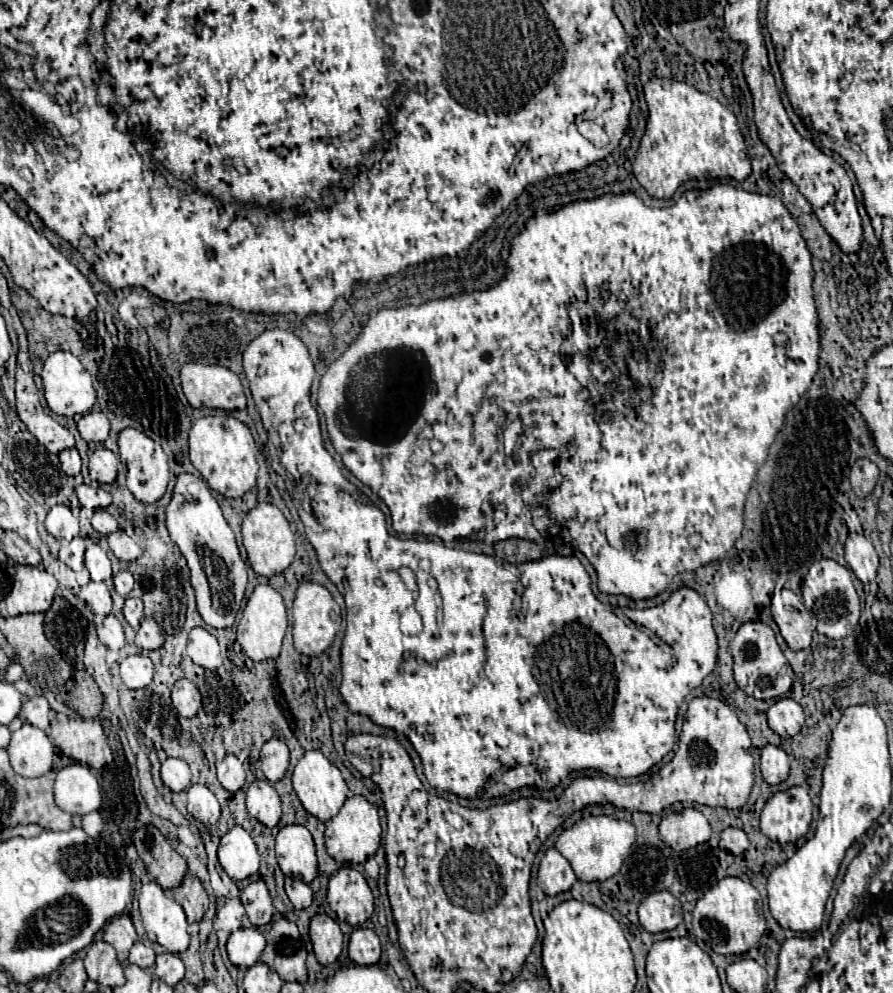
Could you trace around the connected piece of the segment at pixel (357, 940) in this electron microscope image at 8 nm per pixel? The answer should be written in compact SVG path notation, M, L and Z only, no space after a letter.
M356 929L350 935L348 957L358 965L374 965L380 959L380 941L372 929Z

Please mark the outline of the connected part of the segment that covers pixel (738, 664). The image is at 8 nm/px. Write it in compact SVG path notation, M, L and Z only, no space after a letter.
M760 621L744 623L736 637L730 641L730 653L734 657L734 679L738 687L756 699L774 699L780 695L786 695L792 687L792 667L788 665L782 649L776 643L774 631Z

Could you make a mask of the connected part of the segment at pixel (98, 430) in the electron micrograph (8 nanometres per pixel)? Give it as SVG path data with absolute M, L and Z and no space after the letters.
M90 411L90 413L82 415L82 419L78 421L78 431L80 431L82 439L86 439L86 441L104 443L108 437L108 431L110 431L110 421L104 413Z

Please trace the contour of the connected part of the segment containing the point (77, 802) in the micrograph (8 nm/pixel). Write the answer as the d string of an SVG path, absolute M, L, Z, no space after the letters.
M74 763L56 773L54 797L60 809L68 813L86 815L96 811L102 803L100 785L87 765Z

